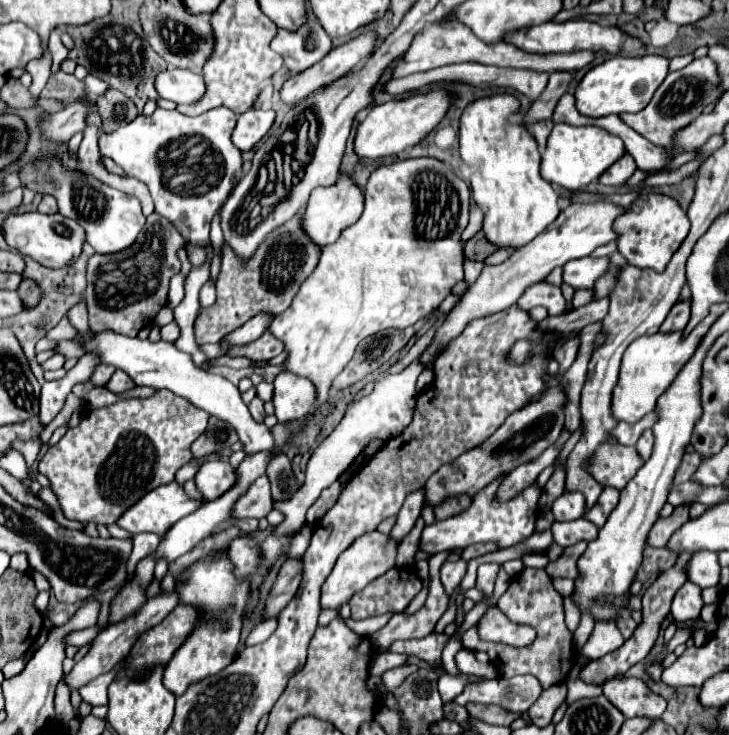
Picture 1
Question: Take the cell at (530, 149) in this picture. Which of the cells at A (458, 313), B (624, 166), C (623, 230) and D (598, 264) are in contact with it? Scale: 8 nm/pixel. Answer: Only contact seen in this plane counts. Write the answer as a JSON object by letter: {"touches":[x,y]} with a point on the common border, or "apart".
{"A":{"touches":[541,231]},"B":"apart","C":"apart","D":"apart"}

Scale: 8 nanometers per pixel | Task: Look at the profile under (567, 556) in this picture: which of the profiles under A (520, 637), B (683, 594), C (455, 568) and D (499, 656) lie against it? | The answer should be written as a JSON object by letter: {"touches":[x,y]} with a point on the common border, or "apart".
{"A":"apart","B":"apart","C":"apart","D":{"touches":[547,573]}}

